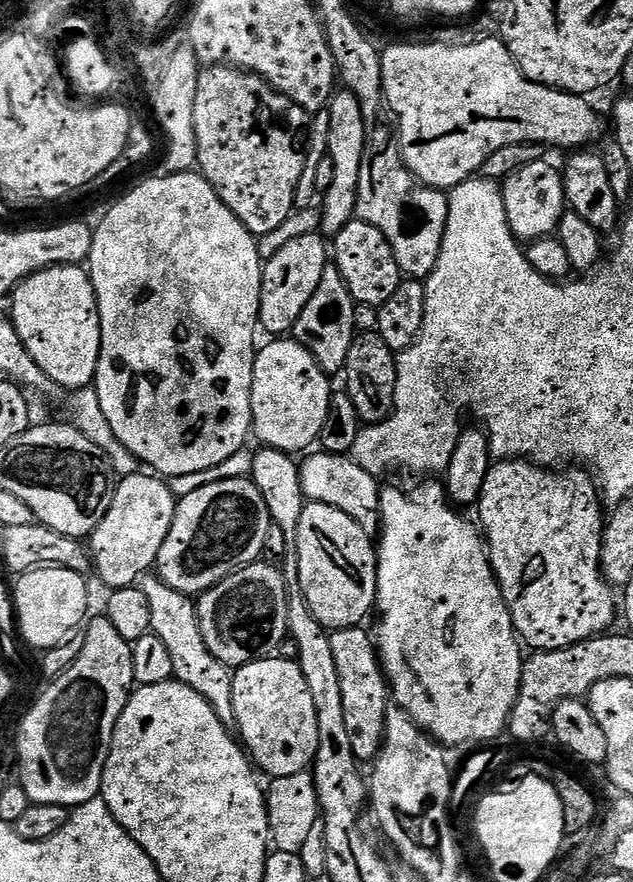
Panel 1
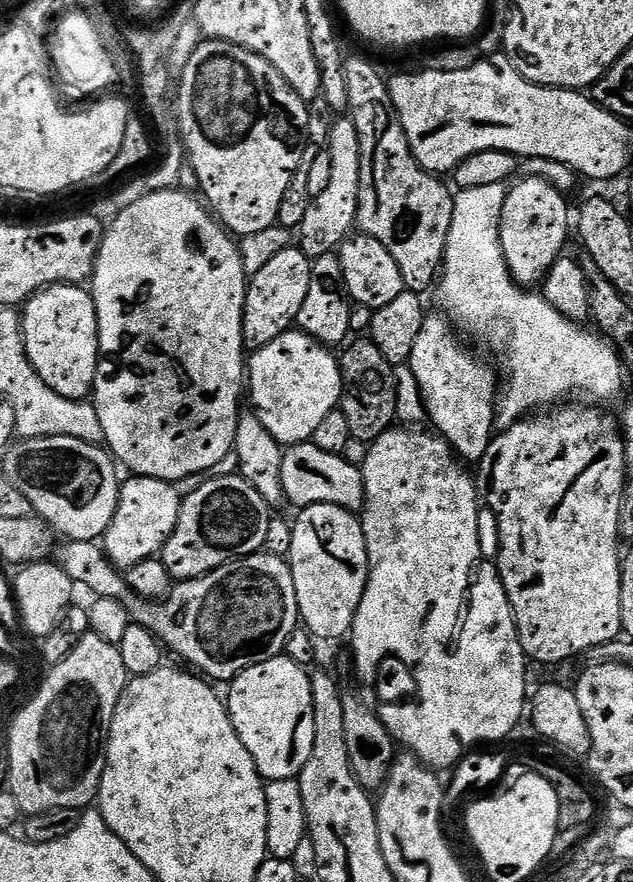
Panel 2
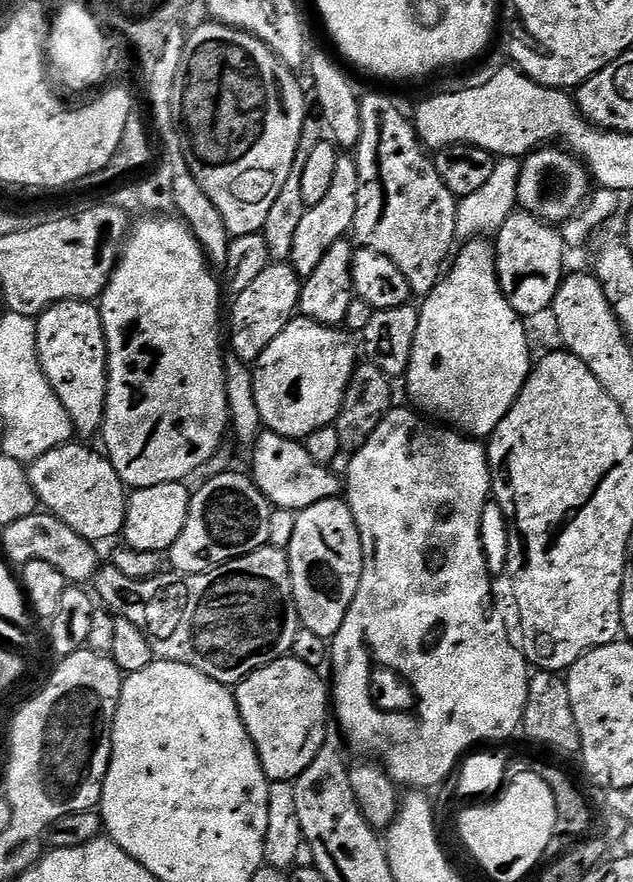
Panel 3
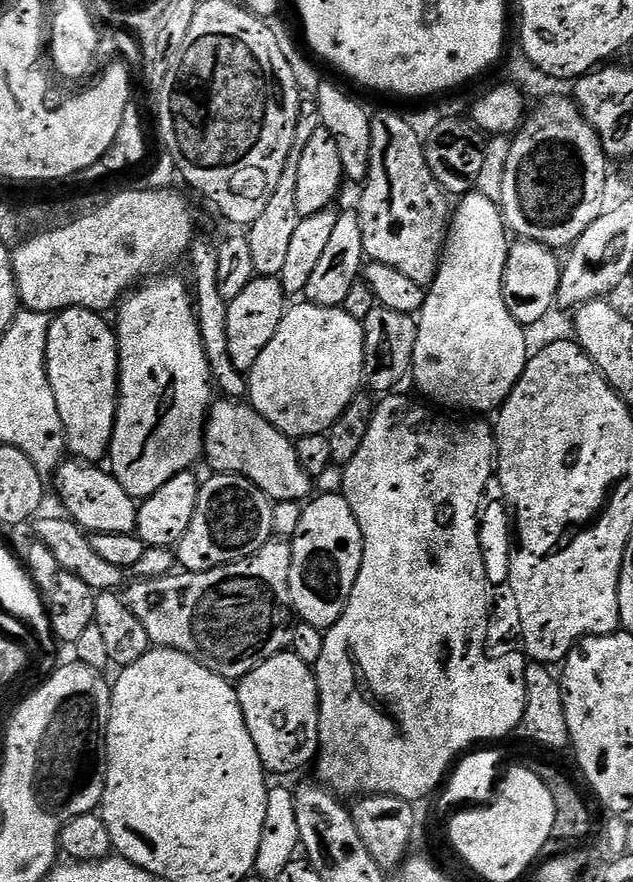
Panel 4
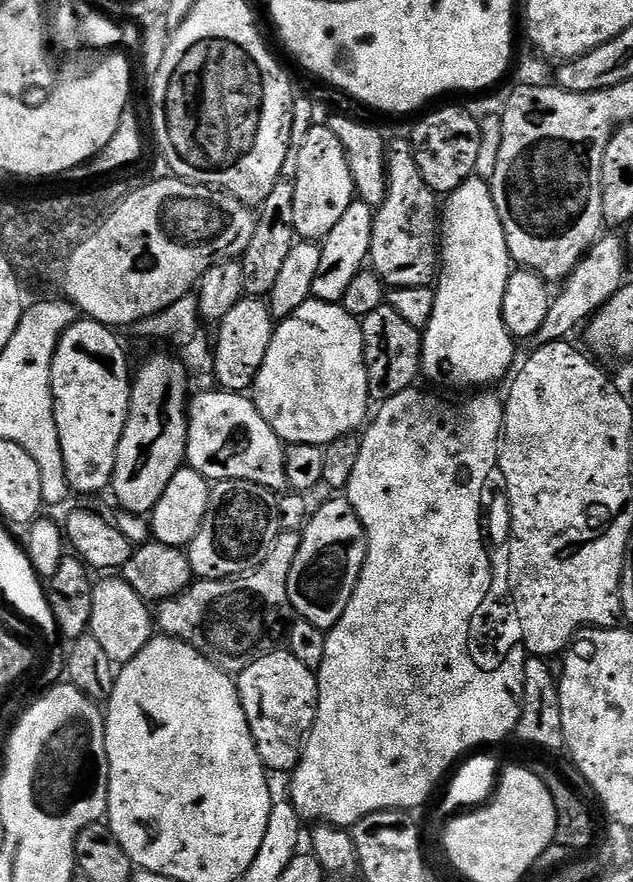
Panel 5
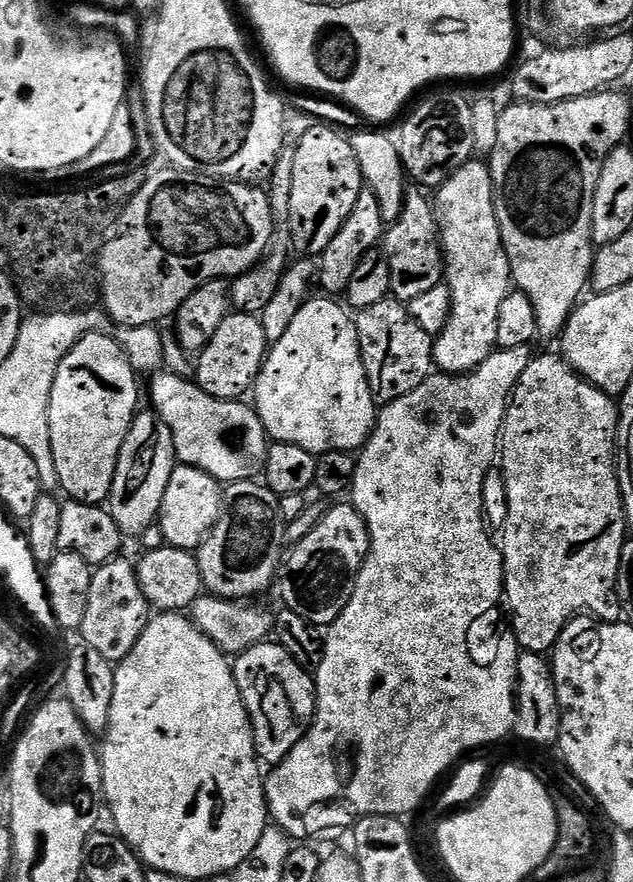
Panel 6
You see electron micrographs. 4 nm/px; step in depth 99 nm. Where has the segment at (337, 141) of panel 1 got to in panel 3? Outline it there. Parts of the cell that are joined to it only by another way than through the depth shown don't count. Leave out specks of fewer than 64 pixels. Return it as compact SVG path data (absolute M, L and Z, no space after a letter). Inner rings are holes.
M341 154L338 166L334 166L334 178L330 182L330 191L322 198L322 202L305 207L302 222L294 233L294 250L291 266L299 276L312 276L314 270L322 262L326 250L334 246L334 242L345 239L352 232L354 214L358 210L358 166L355 155Z

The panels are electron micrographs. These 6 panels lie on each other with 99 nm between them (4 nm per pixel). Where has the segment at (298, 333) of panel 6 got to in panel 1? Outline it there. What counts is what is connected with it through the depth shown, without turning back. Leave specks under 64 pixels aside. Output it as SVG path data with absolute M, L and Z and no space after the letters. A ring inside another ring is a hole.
M276 338L259 349L254 362L254 382L252 383L252 426L254 436L261 440L260 444L277 448L289 454L303 453L311 449L320 439L322 422L326 422L326 410L334 395L334 388L328 385L329 373L324 372L314 362L314 358L301 344L291 338Z

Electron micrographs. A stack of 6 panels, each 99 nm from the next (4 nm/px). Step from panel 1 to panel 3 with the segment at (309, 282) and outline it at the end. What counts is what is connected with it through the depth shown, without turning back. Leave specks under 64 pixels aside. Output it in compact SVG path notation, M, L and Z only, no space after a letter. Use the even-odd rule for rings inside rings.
M272 262L258 279L246 290L235 293L232 304L232 317L226 320L226 340L234 355L249 366L255 365L256 359L282 334L284 327L297 315L300 307L300 285L302 277L292 269L291 263Z

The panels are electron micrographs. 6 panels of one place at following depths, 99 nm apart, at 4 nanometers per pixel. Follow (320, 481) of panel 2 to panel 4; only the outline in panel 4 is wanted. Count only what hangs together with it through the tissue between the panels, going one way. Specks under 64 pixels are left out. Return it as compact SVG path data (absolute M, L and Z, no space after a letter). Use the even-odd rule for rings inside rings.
M227 398L213 403L208 414L208 425L204 428L202 456L205 461L208 459L213 473L229 472L231 476L244 476L273 502L304 502L313 495L313 477L302 470L295 443L247 403Z

